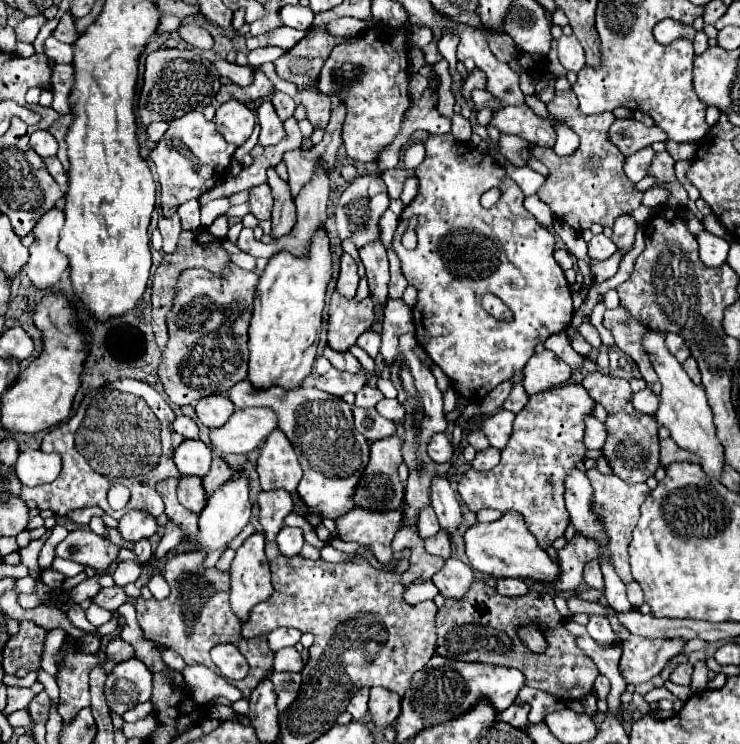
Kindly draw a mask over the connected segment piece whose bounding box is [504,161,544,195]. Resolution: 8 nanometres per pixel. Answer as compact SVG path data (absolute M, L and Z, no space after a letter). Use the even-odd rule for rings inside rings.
M506 161L506 173L518 183L518 187L524 191L524 195L534 195L540 187L542 187L542 183L544 183L544 177L540 175L540 173L536 173L534 169L530 169L528 165L524 165L524 167L516 167L516 165L512 165L510 161Z

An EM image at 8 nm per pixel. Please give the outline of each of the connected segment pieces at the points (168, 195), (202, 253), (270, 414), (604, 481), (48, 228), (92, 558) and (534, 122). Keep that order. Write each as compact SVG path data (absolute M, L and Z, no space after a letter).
M190 111L184 117L174 119L170 123L170 129L158 141L158 147L150 153L160 181L162 213L170 215L182 205L182 201L200 197L202 193L212 189L226 173L234 151L236 147L232 143L226 143L216 125L208 121L204 113Z
M198 227L196 231L182 231L180 239L176 243L176 249L172 253L166 253L162 257L160 267L154 273L154 281L152 281L152 329L154 329L154 339L158 347L164 347L168 341L168 333L166 333L166 313L170 311L172 305L172 297L174 297L174 285L178 283L178 277L184 269L190 267L206 267L214 273L226 273L228 263L230 263L230 253L222 249L220 245L222 241L218 241L216 237L212 237L212 233L204 227Z
M250 407L236 411L228 423L210 431L212 449L220 453L250 453L276 429L274 411Z
M588 469L586 477L590 479L590 485L594 489L592 491L592 509L598 515L598 519L604 523L604 531L608 535L608 551L610 551L610 559L612 559L610 563L616 569L618 577L624 583L630 583L632 573L630 573L630 565L628 565L628 543L632 537L632 529L640 517L640 505L646 501L650 487L646 483L630 485L616 475L602 475L596 469Z
M62 201L48 209L34 225L34 243L30 245L30 259L26 263L26 273L38 289L50 291L64 271L68 271L68 259L58 251L58 235L64 225Z
M76 529L56 547L56 557L72 559L94 569L106 569L116 561L118 551L120 547L106 537L100 537L94 531Z
M528 105L518 107L502 107L492 117L492 125L500 129L500 133L510 133L526 139L528 143L540 147L554 147L556 143L556 121L554 117L542 119Z

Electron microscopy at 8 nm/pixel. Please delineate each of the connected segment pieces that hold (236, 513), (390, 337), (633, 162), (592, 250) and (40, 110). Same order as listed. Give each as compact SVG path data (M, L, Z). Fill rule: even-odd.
M242 471L240 477L228 479L222 487L218 487L210 495L206 509L200 513L200 531L194 539L194 543L200 549L206 549L206 551L222 549L222 547L226 547L226 543L230 539L234 539L242 531L242 527L250 519L250 495L248 495L248 491L250 491L248 489L248 475L246 475L246 471Z
M390 299L384 307L384 321L382 321L382 349L386 363L394 363L398 355L398 339L404 331L414 331L412 325L412 309L402 299Z
M644 147L632 155L626 157L624 161L624 173L630 181L638 183L640 179L646 177L646 169L650 167L650 157L654 157L654 151L652 147Z
M594 235L592 241L588 243L588 257L596 261L610 259L616 253L616 245L606 237L606 235Z
M34 105L34 111L40 115L40 123L36 127L30 127L30 133L34 133L36 129L48 129L60 115L52 109L52 107L42 107L42 105Z

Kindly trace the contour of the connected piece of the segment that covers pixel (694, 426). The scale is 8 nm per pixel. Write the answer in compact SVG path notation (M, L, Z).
M648 331L642 339L642 345L646 353L650 355L650 363L660 379L662 391L660 391L660 407L656 411L656 421L664 427L670 429L672 439L678 443L678 447L692 451L700 457L702 469L706 475L714 475L716 479L722 475L722 465L724 465L724 449L720 447L720 441L716 437L716 429L712 423L712 411L708 407L704 389L700 385L694 385L692 379L686 375L682 369L682 363L674 359L674 355L668 351L666 343L666 333L664 331Z

